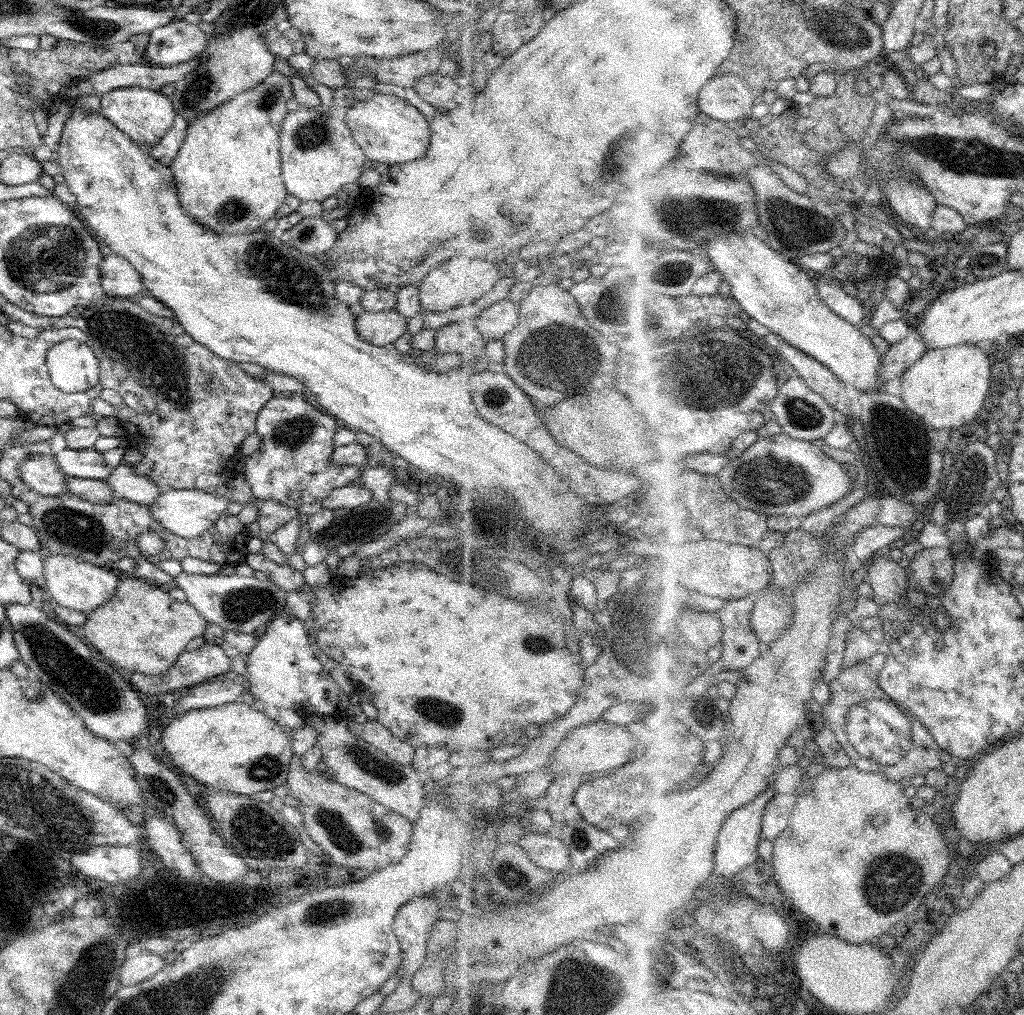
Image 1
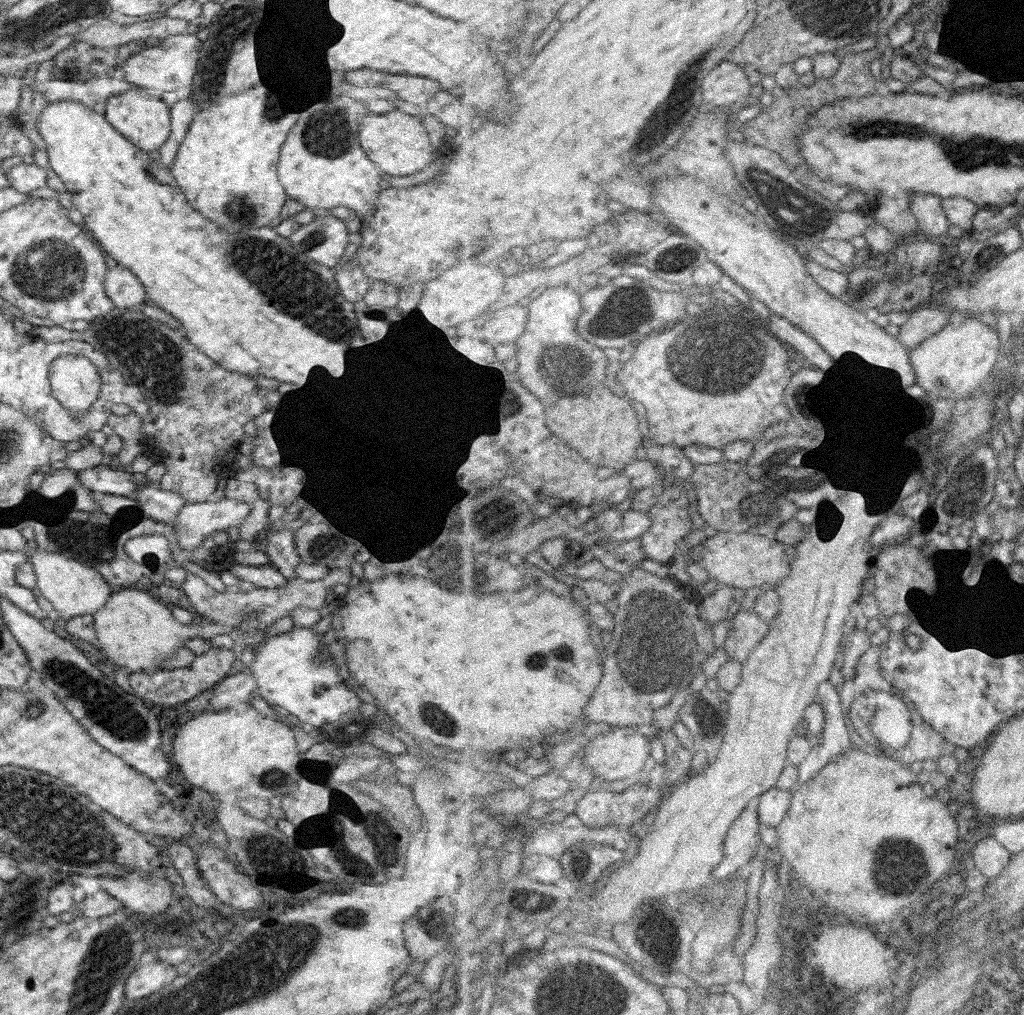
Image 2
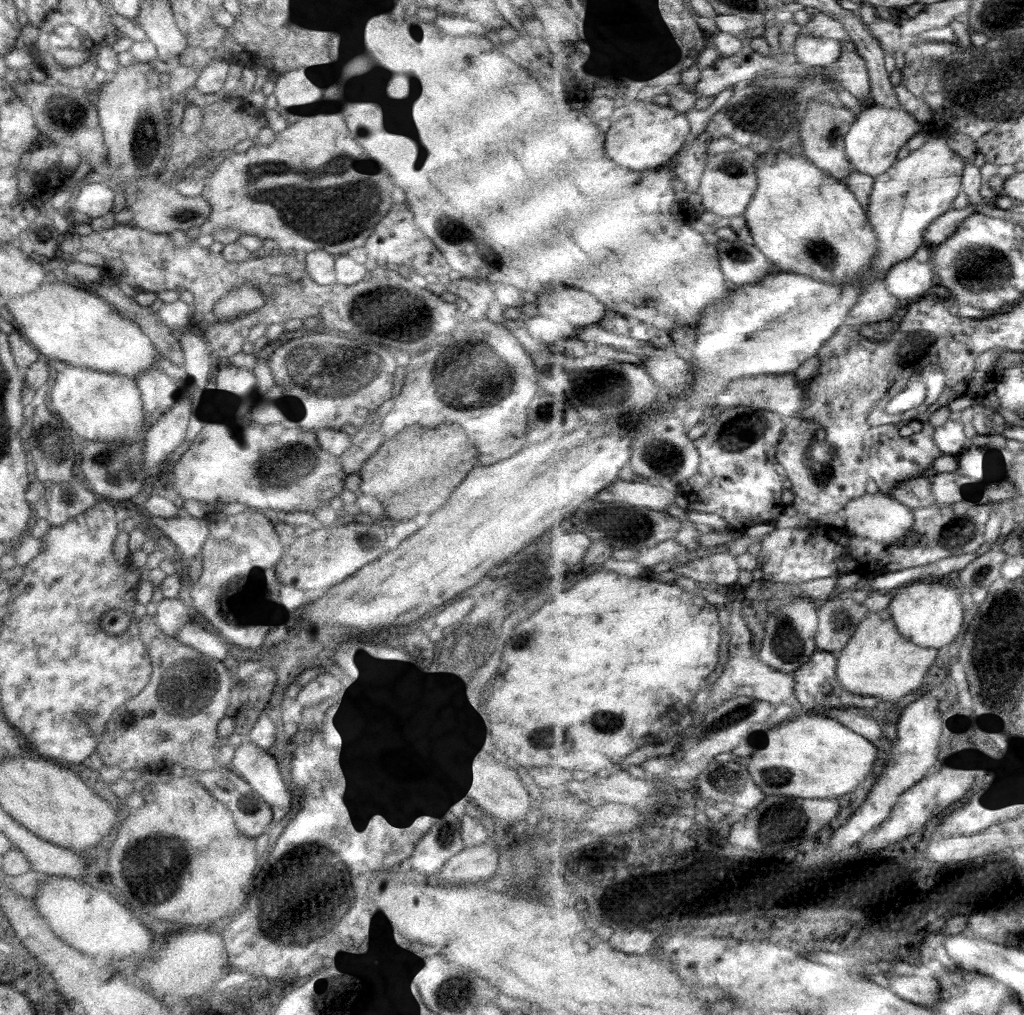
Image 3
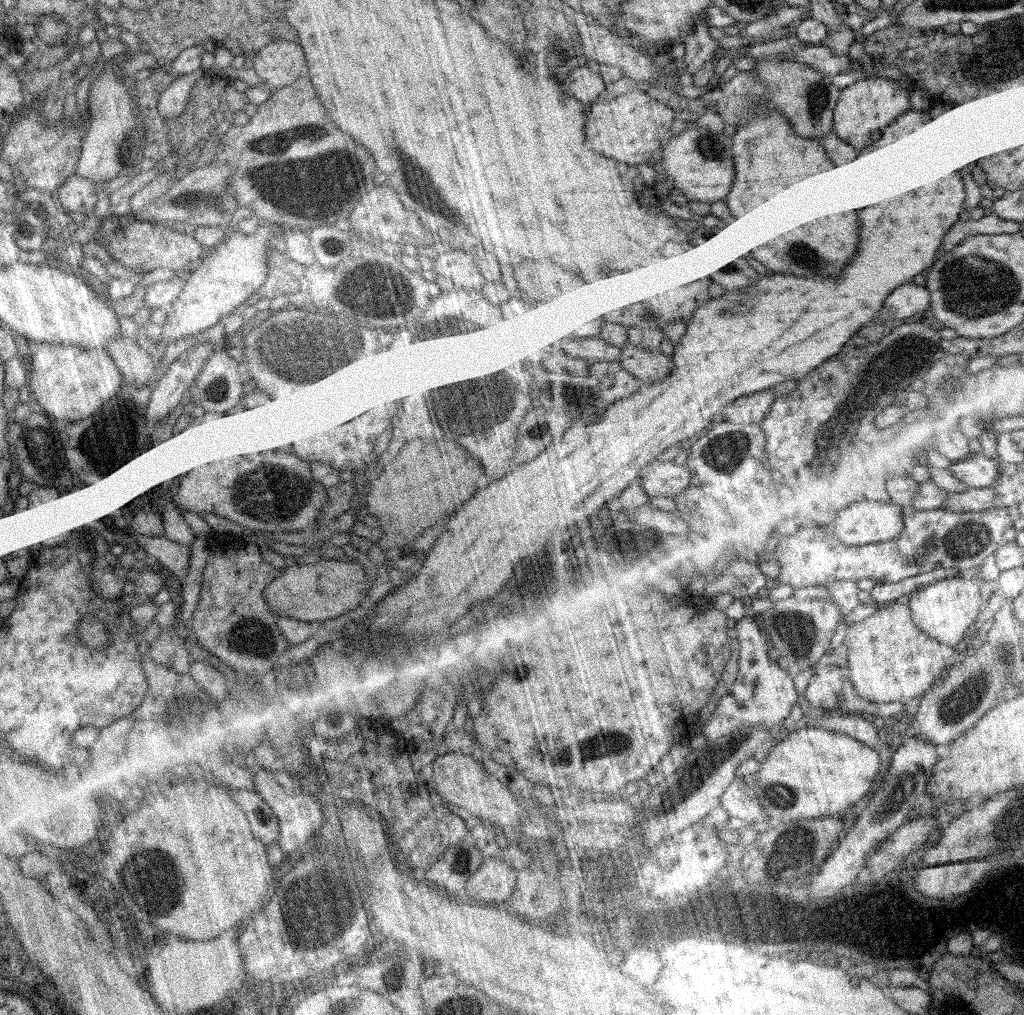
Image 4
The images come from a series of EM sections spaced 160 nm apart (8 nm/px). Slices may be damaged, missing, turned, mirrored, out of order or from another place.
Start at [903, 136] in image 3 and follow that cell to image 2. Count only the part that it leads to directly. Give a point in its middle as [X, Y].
[142, 119]

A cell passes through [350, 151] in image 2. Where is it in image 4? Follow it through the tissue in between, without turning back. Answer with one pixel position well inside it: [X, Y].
[703, 163]

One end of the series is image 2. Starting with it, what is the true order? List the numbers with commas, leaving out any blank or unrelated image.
2, 1, 4, 3

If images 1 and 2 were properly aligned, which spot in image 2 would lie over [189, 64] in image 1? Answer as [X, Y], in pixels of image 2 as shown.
[189, 75]

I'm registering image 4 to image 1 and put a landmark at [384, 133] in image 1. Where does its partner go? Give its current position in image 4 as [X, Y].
[626, 131]

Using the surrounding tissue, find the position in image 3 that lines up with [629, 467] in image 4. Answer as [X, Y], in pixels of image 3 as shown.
[631, 450]

